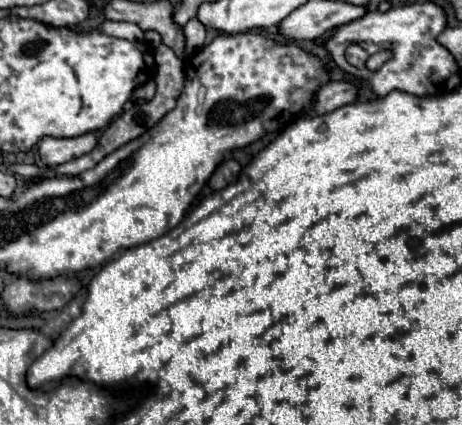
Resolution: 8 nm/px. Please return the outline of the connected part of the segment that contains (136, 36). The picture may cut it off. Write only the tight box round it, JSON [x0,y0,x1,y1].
[100,20,144,42]

